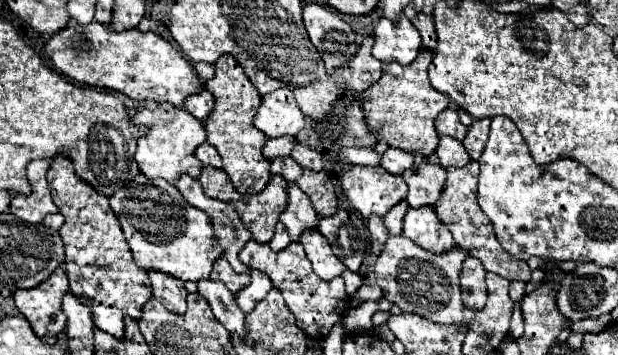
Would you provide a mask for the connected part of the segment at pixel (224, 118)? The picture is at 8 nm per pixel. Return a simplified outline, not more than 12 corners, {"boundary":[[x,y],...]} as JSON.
{"boundary":[[232,55],[206,89],[204,121],[238,193],[270,181],[266,135],[254,127],[262,95]]}

